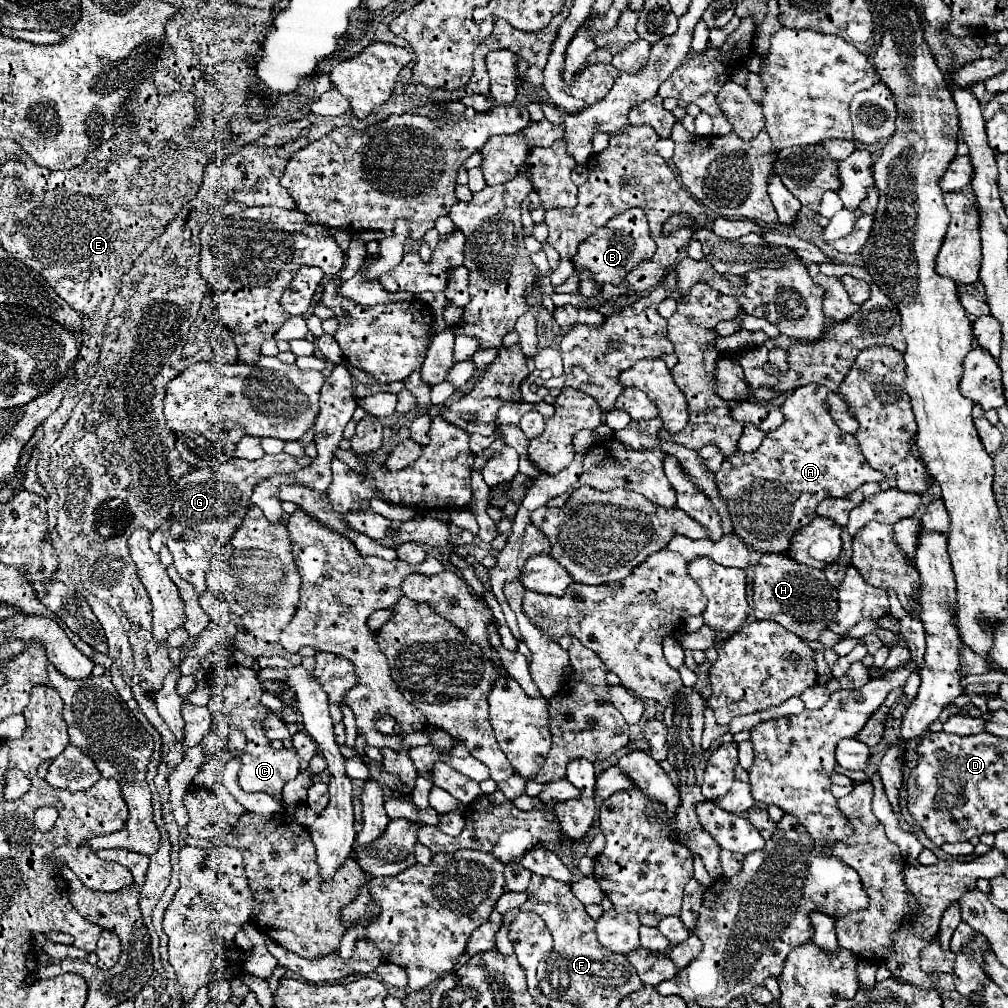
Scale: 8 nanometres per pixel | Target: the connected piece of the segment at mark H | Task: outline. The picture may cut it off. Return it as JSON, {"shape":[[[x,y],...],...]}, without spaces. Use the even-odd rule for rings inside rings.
{"shape":[[[763,554],[761,564],[755,566],[755,580],[753,580],[753,610],[759,620],[773,620],[797,634],[805,640],[819,640],[821,632],[829,628],[831,616],[837,612],[837,588],[829,584],[823,570],[811,568],[807,564],[799,564],[785,554]]]}

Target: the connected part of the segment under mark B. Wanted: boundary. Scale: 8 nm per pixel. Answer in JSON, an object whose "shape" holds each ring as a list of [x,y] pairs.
{"shape":[[[641,208],[627,210],[619,216],[613,216],[605,226],[601,226],[593,236],[589,236],[587,242],[579,244],[579,252],[573,258],[575,266],[587,268],[593,272],[597,284],[621,284],[625,276],[641,262],[651,258],[655,252],[655,242],[651,238],[647,216]]]}

